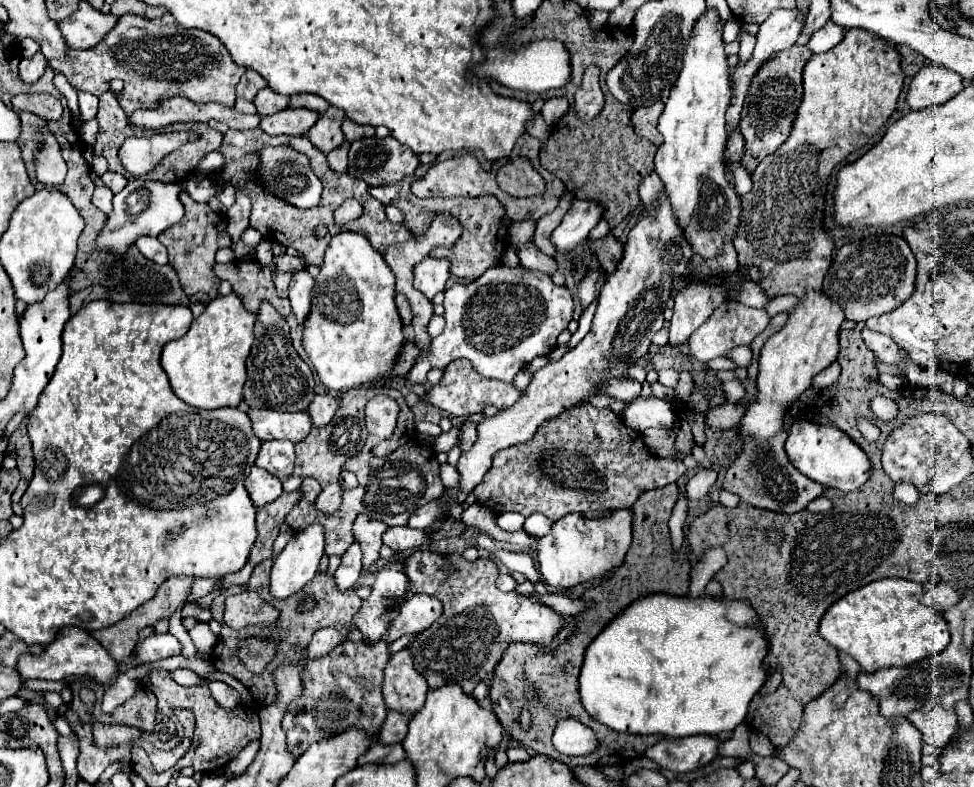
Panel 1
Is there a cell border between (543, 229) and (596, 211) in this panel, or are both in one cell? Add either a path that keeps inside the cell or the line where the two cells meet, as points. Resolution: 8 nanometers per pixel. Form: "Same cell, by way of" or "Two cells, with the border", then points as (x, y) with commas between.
Two cells, with the border (559, 253), (551, 241), (551, 235), (559, 226), (559, 223), (561, 223), (564, 214), (570, 208), (575, 197)

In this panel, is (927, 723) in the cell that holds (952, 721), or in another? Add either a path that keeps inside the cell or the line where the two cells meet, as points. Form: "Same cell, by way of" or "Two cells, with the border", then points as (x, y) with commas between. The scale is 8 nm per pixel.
Same cell, by way of (940, 721)

